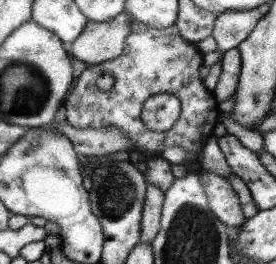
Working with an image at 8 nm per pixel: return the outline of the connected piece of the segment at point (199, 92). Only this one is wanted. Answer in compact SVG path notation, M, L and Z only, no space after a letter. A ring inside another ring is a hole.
M132 20L121 55L107 62L87 66L81 72L73 90L63 101L65 120L75 129L115 127L128 138L129 150L142 154L146 160L154 158L154 152L161 154L169 146L181 146L187 152L187 158L176 169L180 171L185 162L195 160L198 163L203 145L219 123L218 103L199 78L198 68L202 65L203 55L193 43L183 40L176 25L156 29ZM155 94L171 94L179 100L181 107L177 122L165 132L147 130L139 120L143 103Z

